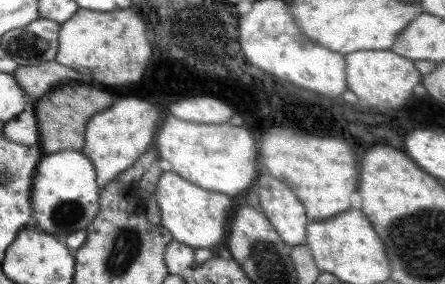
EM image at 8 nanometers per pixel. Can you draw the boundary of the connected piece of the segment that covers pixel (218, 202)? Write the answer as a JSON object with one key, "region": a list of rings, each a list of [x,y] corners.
{"region":[[[171,171],[163,172],[156,181],[153,197],[160,210],[161,225],[168,230],[172,238],[180,244],[194,248],[214,248],[222,242],[224,228],[229,224],[232,200],[228,195],[202,190],[191,182],[180,178]]]}

